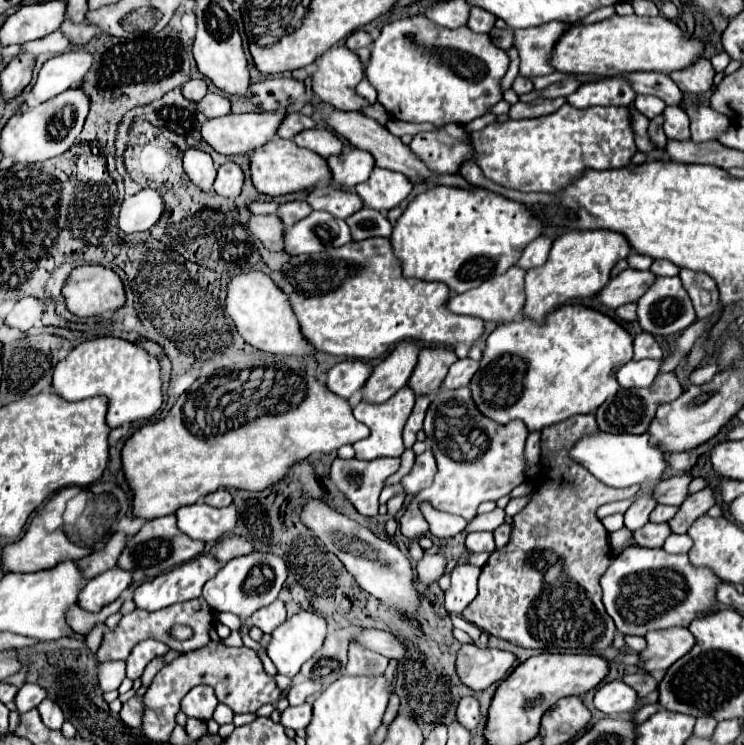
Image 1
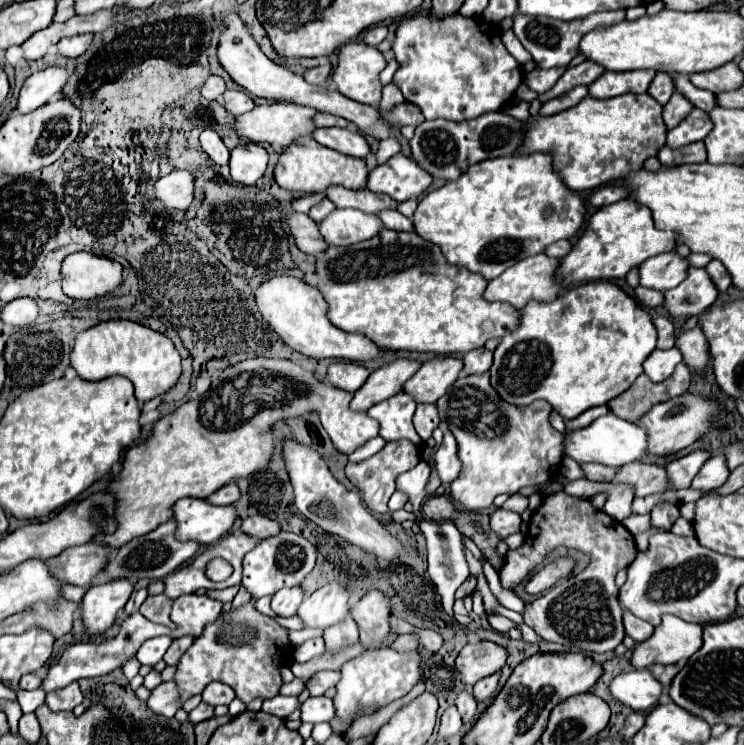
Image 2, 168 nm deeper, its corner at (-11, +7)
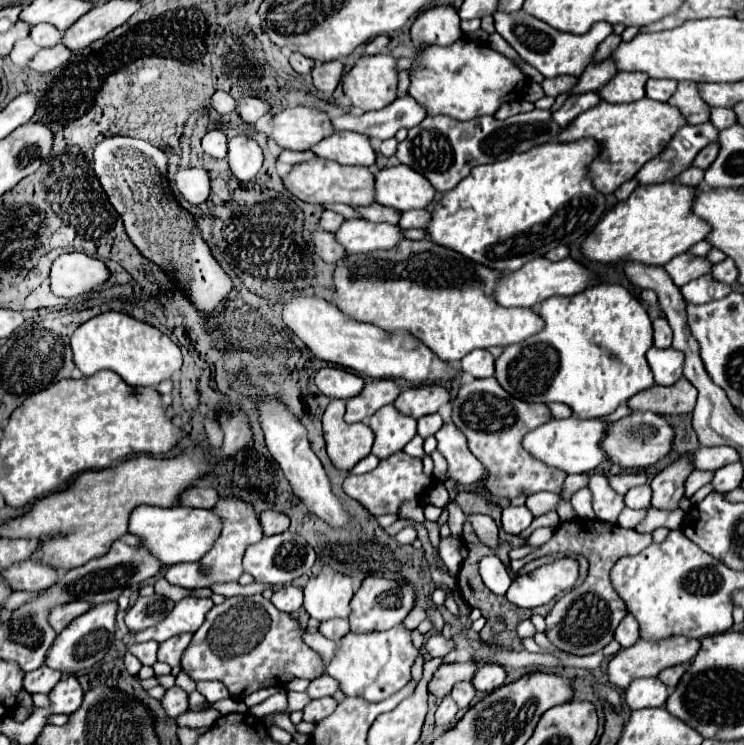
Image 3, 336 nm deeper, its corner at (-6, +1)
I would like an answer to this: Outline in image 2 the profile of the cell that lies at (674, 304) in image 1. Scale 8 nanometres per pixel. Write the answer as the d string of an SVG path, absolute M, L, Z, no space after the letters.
M690 268L688 278L676 288L664 292L664 306L674 320L686 320L702 314L718 298L718 288L708 276L706 268Z

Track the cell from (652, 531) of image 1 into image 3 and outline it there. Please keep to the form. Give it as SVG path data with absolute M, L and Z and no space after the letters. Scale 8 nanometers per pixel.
M683 456L675 464L661 470L651 480L651 506L657 510L677 510L679 500L683 498L683 482L691 474L691 470L693 468L689 466L689 456Z

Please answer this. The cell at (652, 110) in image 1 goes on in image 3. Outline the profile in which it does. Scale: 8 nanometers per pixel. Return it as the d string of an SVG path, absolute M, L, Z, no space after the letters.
M649 78L647 84L645 84L645 94L647 94L647 98L651 98L651 100L667 102L667 100L673 96L675 88L677 88L677 82L671 80L671 78L667 78L667 80L665 80L665 78L663 78L663 80L659 80L659 78Z

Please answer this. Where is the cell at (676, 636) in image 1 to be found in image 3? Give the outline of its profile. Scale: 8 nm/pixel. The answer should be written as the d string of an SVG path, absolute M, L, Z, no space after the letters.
M683 636L663 638L661 642L639 638L631 648L623 648L623 650L619 650L613 656L613 660L609 662L609 670L607 670L609 680L613 684L617 684L619 688L627 688L635 678L641 678L641 676L657 676L661 670L665 670L669 666L685 664L685 662L693 660L695 654L699 652L699 646L701 646L699 640L695 640L695 638L683 638Z

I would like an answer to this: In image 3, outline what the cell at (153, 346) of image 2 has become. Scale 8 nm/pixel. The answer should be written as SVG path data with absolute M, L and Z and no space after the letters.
M105 312L81 324L71 336L71 348L73 362L83 376L113 370L133 388L157 388L181 368L181 350L169 336L121 312Z

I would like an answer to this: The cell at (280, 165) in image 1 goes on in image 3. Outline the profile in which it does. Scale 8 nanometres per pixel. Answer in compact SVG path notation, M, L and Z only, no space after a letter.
M319 156L307 160L307 162L295 164L291 168L291 172L283 178L285 188L303 202L309 202L309 204L343 202L349 206L373 204L373 182L375 182L375 178L369 172L369 168L343 166L343 164L335 164L335 160L325 160Z

